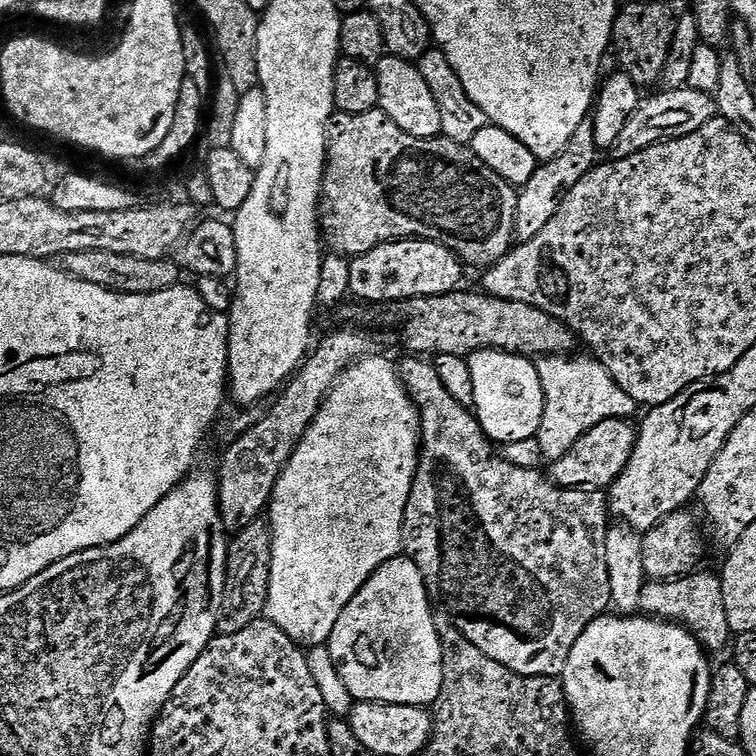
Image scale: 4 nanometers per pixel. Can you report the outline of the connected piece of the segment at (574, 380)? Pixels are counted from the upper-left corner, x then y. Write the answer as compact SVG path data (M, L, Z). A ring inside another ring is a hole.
M569 354L567 356L542 356L535 361L538 378L542 382L544 395L544 413L542 426L534 439L518 442L511 449L510 459L520 468L537 467L536 443L540 443L540 452L548 462L560 460L598 422L619 420L629 415L628 408L633 407L632 399L618 386L618 382L591 355Z

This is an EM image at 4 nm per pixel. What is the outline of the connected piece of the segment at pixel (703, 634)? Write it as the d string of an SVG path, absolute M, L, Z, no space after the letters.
M697 570L690 576L681 576L679 580L660 583L645 583L641 592L639 611L643 615L667 620L673 624L681 624L695 636L705 650L715 654L724 647L729 647L734 633L730 630L730 622L726 622L726 605L722 602L722 582L715 571Z

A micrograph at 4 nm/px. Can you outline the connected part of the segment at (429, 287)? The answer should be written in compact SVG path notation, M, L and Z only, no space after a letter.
M393 240L355 257L351 263L349 293L379 306L455 292L461 287L460 275L466 272L465 265L449 248L433 240Z

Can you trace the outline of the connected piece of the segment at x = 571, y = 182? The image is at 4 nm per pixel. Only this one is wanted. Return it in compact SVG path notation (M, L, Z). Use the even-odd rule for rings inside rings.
M589 118L582 122L582 126L578 126L578 130L574 130L570 142L566 142L563 150L553 160L543 161L537 166L533 177L519 189L518 214L514 222L514 234L519 243L530 242L530 238L535 238L546 227L546 222L558 214L558 206L562 206L566 193L574 190L574 186L586 178L588 171L596 167L596 155L598 149L594 142L594 122Z

